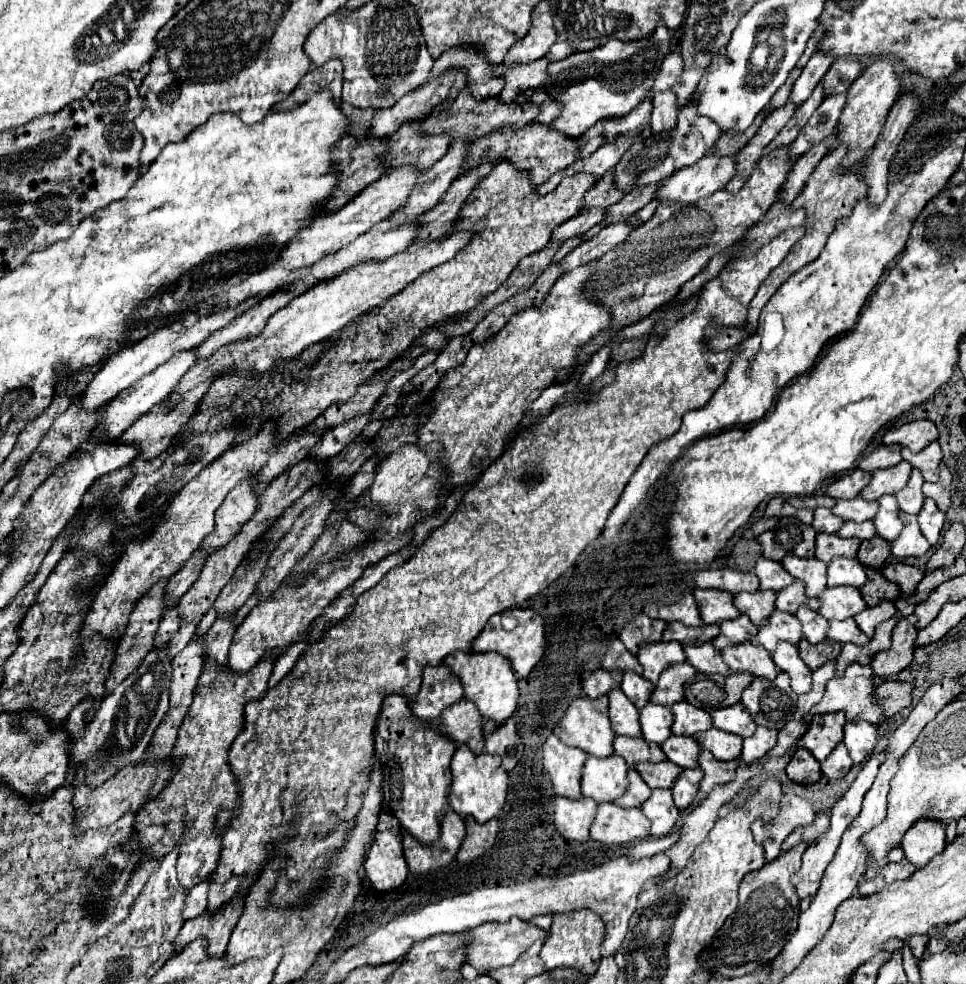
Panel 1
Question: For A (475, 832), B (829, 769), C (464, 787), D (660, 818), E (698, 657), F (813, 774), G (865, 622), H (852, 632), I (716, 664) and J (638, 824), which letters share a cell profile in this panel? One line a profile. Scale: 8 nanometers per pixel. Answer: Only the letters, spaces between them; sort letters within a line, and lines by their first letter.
A
B
C
D
E I
F
G
H
J

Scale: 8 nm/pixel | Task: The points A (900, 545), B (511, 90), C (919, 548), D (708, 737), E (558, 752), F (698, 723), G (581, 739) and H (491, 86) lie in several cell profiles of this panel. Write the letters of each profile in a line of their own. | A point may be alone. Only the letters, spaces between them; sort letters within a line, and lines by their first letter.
A C
B
D
E
F
G
H

